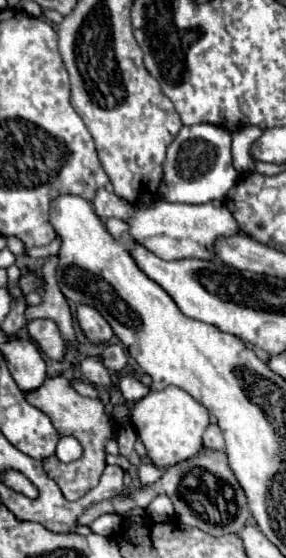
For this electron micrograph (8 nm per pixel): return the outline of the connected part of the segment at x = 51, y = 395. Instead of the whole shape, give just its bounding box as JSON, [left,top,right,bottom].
[25,377,117,501]

